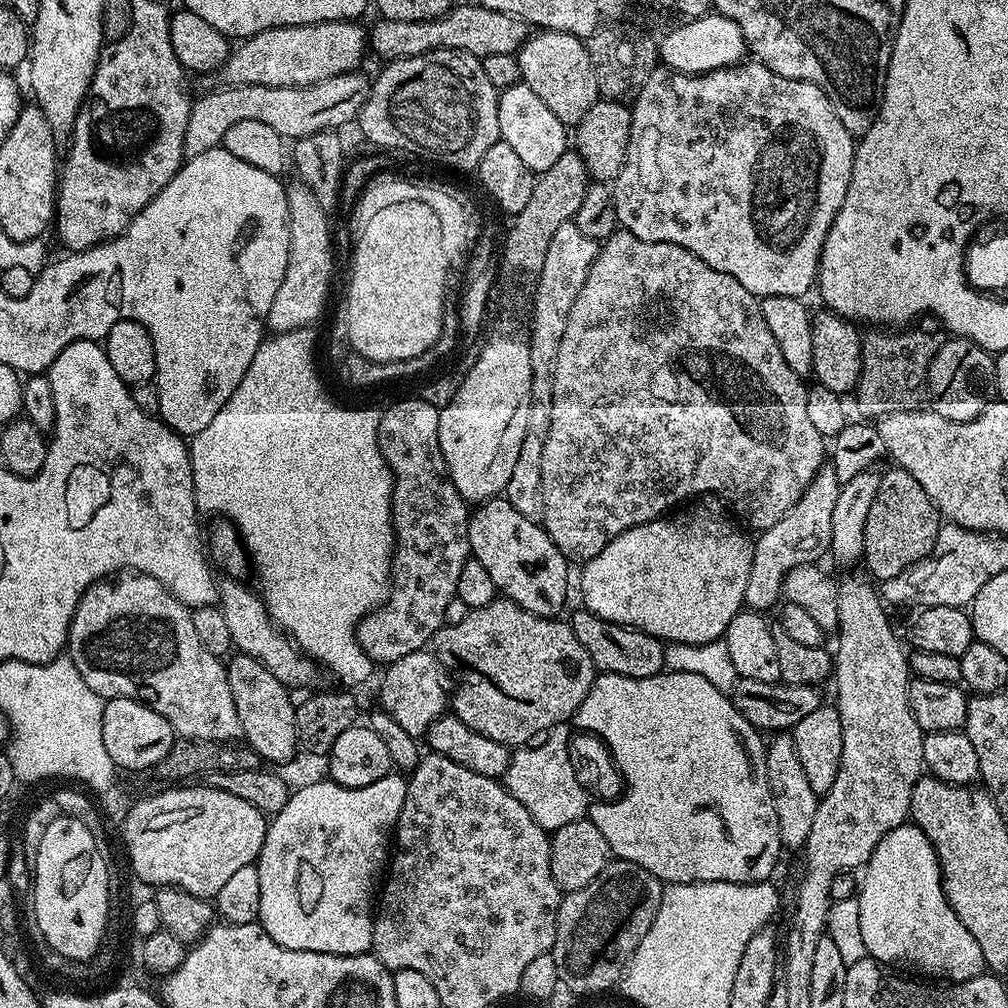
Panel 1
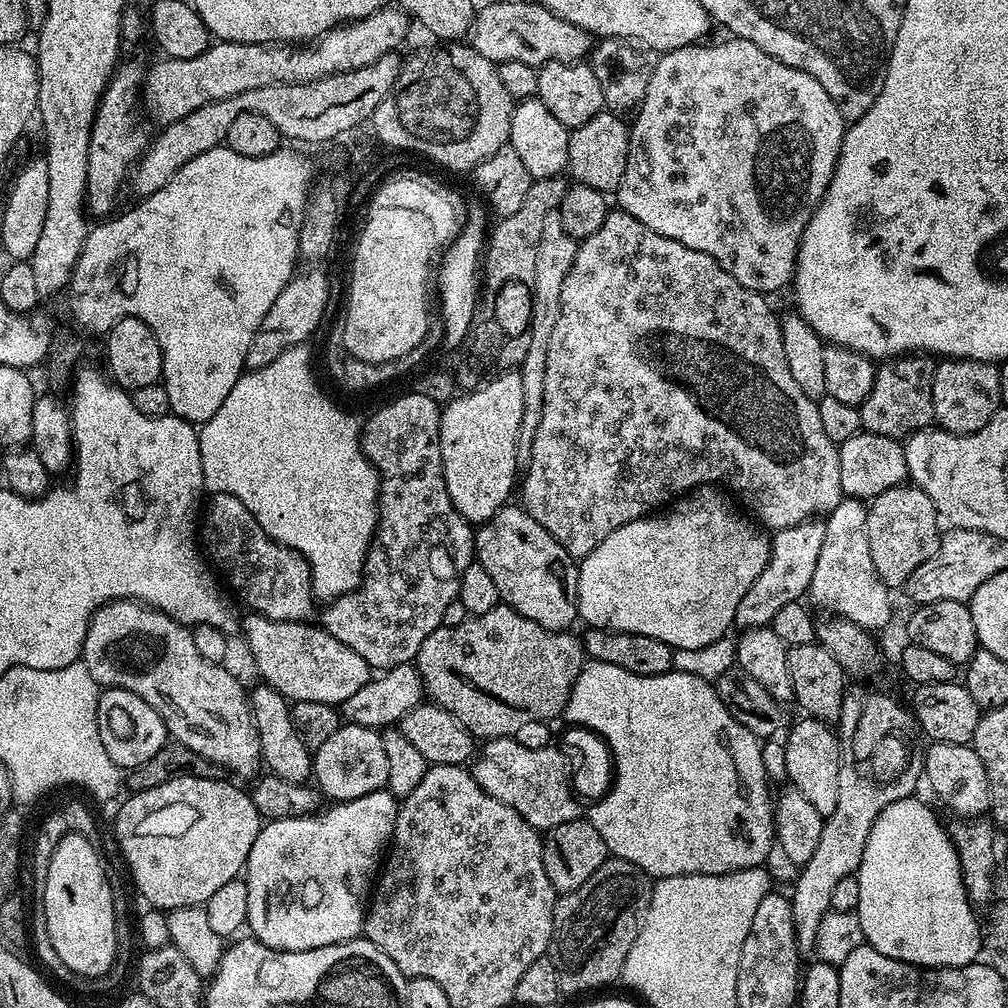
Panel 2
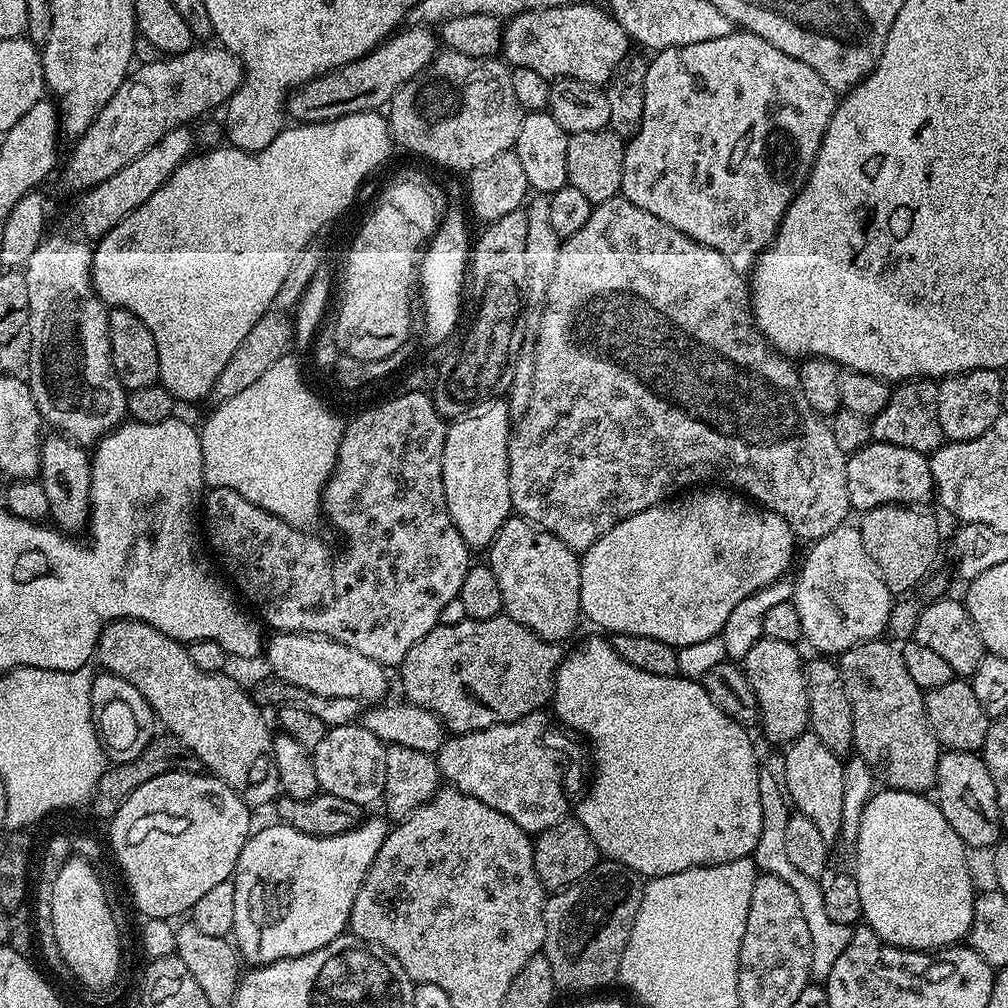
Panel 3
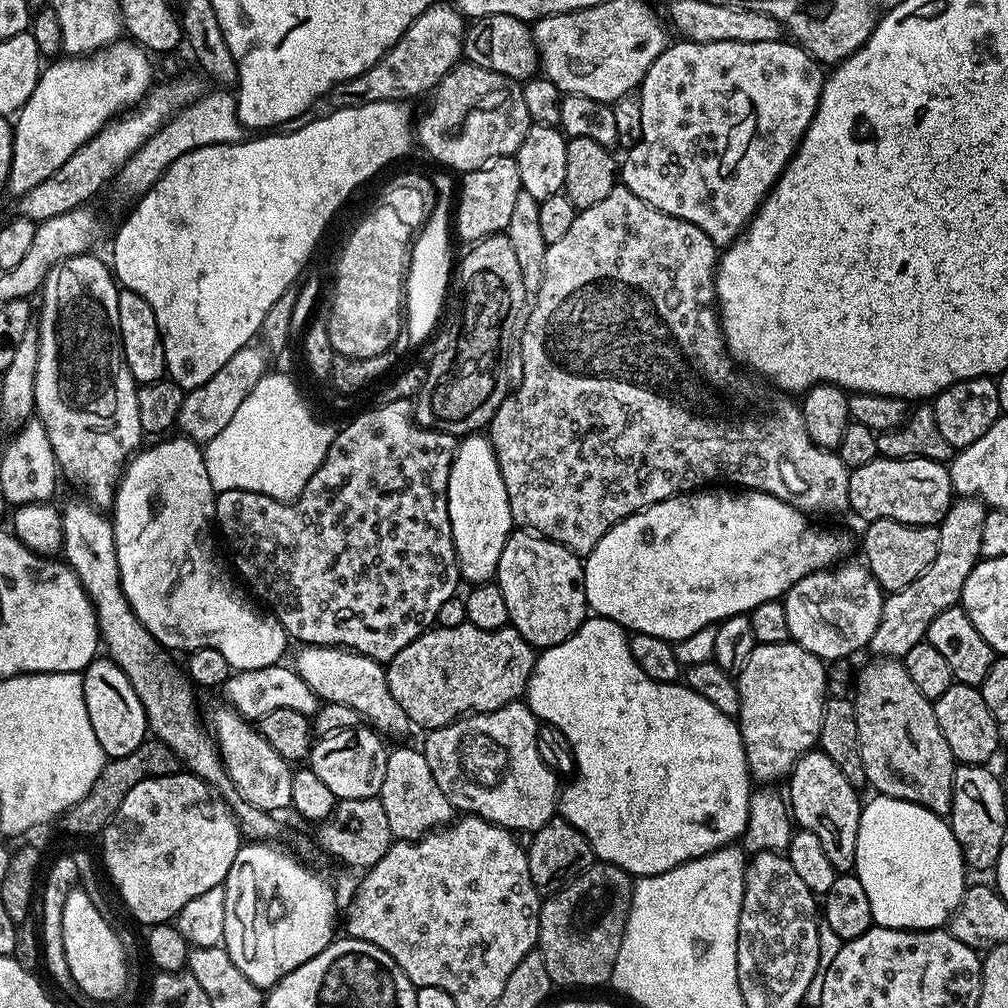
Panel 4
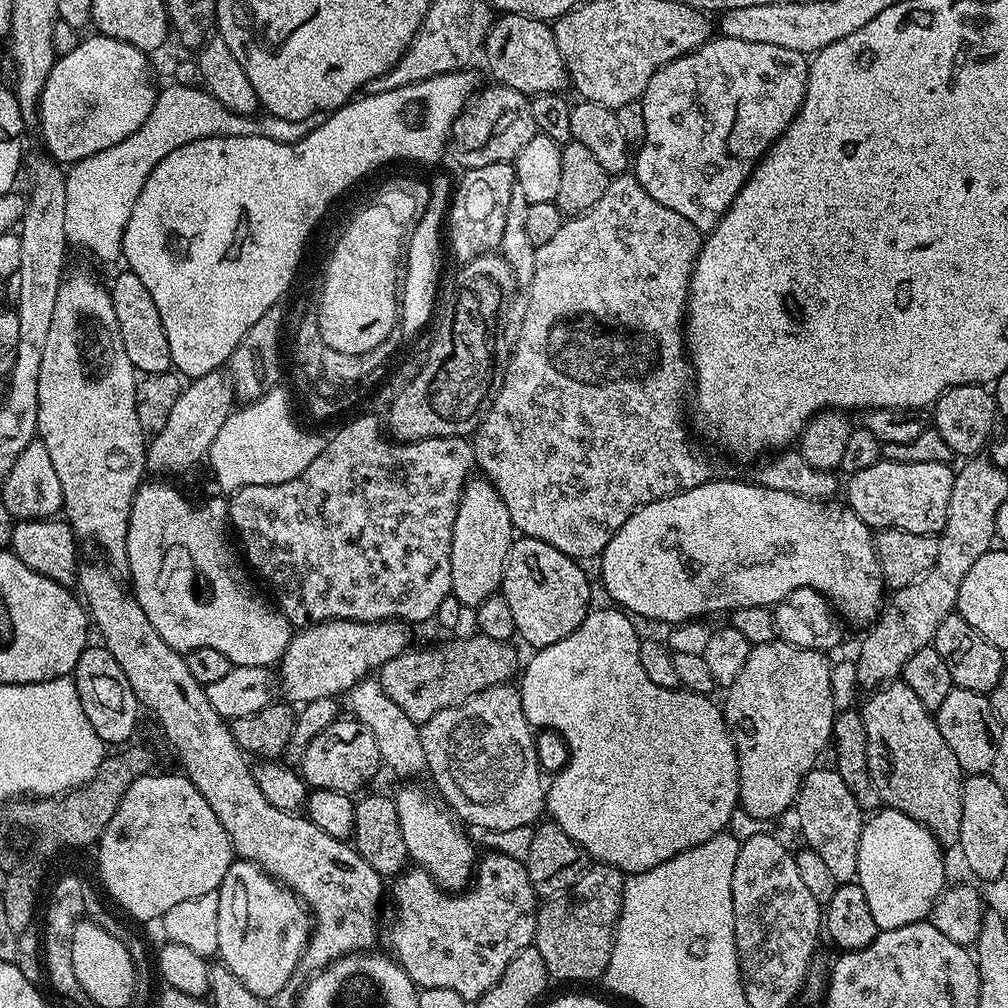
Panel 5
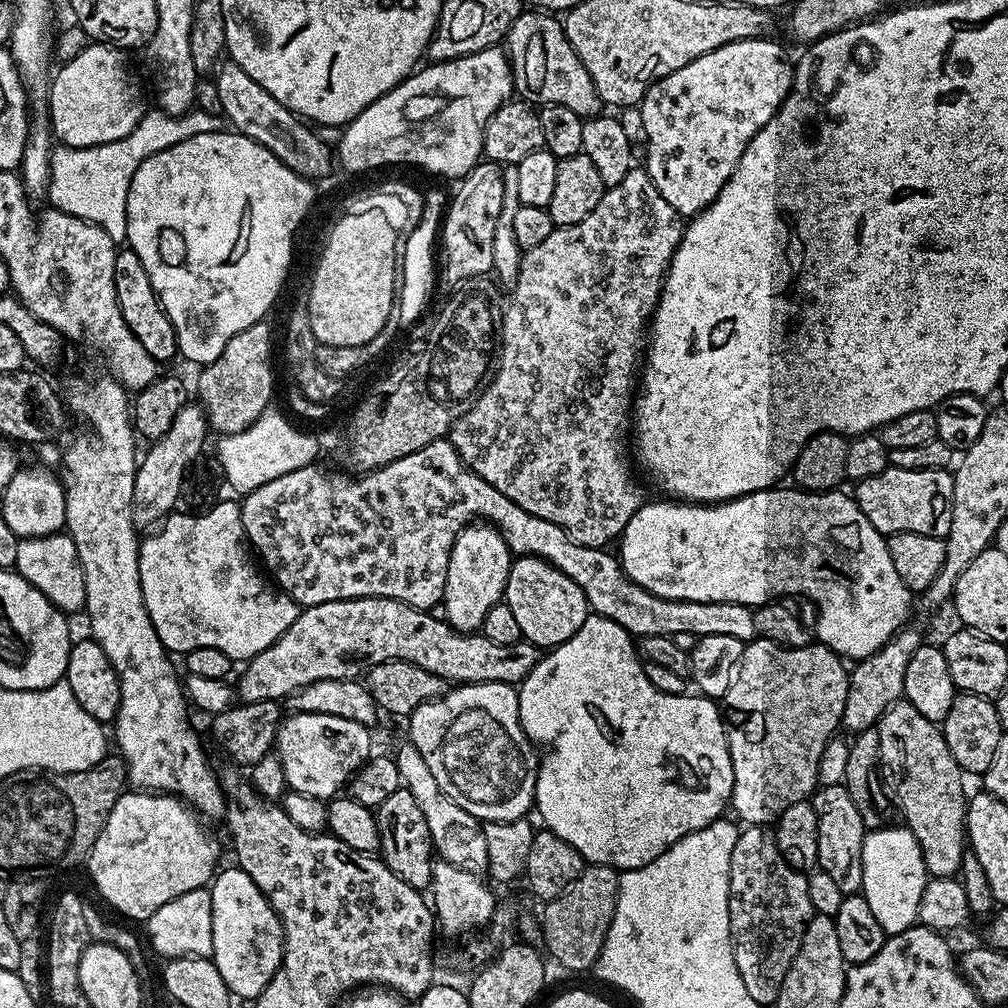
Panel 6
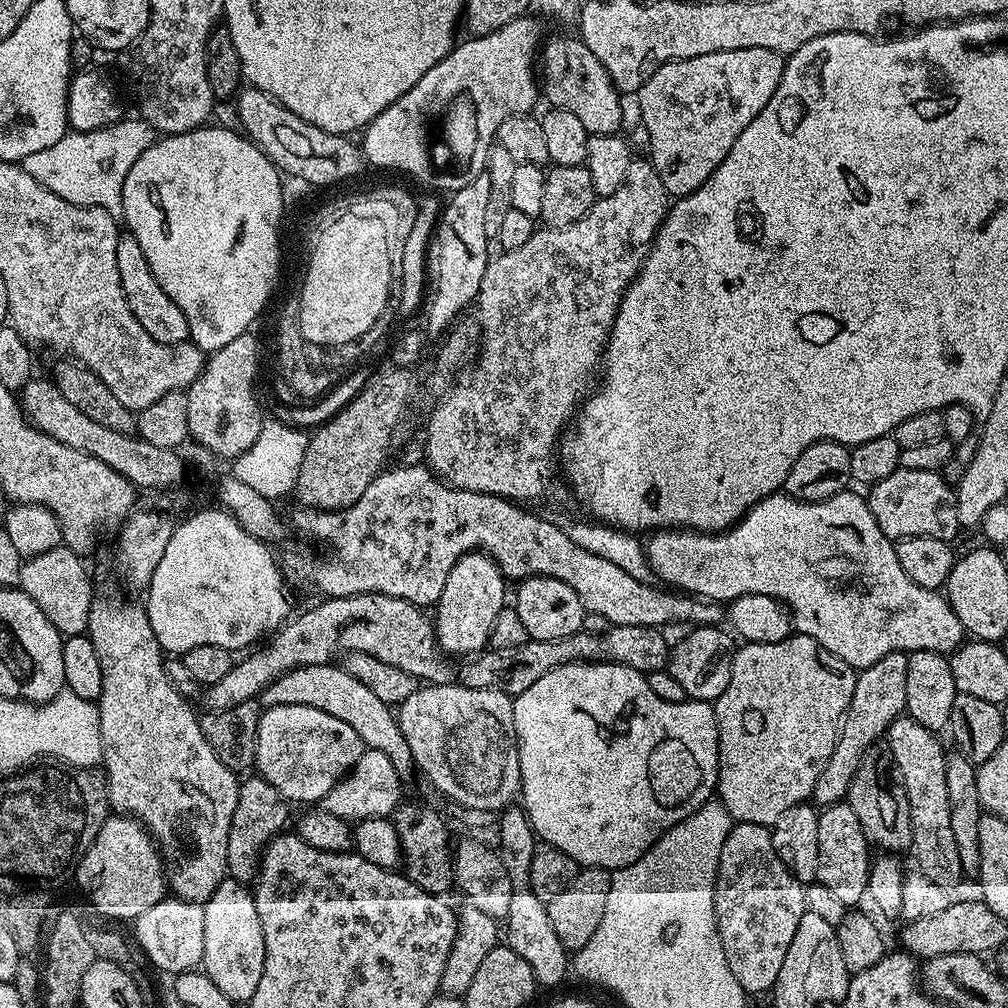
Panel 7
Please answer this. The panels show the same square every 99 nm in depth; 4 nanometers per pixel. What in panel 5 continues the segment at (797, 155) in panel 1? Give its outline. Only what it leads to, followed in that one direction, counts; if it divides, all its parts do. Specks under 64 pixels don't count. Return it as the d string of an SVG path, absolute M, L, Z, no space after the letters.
M717 35L702 47L694 49L693 52L687 52L674 62L662 66L656 71L654 78L650 78L642 97L644 117L646 118L646 140L639 145L637 152L640 153L637 156L635 153L634 156L634 175L638 183L646 190L646 194L650 194L650 198L654 198L654 202L662 202L662 206L670 206L670 210L674 210L674 214L682 214L682 218L686 218L686 222L694 222L694 226L701 234L711 232L742 190L754 165L772 147L772 143L788 129L791 120L800 113L800 107L806 94L809 63L809 57L798 50L786 50L782 46L766 46L766 42L738 42L738 38Z

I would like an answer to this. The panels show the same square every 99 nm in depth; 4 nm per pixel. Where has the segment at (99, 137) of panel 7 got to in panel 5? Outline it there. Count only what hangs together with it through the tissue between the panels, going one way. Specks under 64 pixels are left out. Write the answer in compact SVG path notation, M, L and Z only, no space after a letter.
M175 82L169 85L169 88L161 87L157 91L154 110L150 110L146 122L142 122L142 126L138 126L134 134L122 138L122 142L114 142L114 146L98 154L90 154L90 158L82 158L67 169L64 181L66 182L66 230L69 241L73 245L78 244L85 248L90 255L97 256L104 264L112 264L115 260L121 259L124 251L124 231L130 222L134 202L138 202L138 194L142 194L142 186L146 186L146 178L150 178L150 170L154 170L154 166L158 166L158 162L162 162L166 154L178 150L178 146L186 146L190 142L211 136L265 136L274 142L293 144L306 138L306 134L310 134L321 122L319 115L307 116L301 120L287 120L267 114L243 116L222 106L222 102L218 102L218 98L214 98L204 88L191 88Z

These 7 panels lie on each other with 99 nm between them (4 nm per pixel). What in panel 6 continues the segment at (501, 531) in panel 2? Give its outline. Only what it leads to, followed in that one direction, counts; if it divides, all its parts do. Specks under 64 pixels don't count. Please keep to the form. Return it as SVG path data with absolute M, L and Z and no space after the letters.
M517 556L510 566L503 603L510 606L514 619L518 621L521 637L541 650L557 648L566 642L590 618L586 594L578 582L573 582L550 562L537 556Z

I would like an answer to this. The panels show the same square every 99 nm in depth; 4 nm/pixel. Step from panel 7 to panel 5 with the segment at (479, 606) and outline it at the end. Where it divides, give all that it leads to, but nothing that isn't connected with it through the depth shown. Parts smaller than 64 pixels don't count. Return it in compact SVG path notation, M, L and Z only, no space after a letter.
M487 478L469 479L460 496L458 514L452 527L450 582L452 595L463 606L475 606L500 592L506 554L514 539L510 510Z

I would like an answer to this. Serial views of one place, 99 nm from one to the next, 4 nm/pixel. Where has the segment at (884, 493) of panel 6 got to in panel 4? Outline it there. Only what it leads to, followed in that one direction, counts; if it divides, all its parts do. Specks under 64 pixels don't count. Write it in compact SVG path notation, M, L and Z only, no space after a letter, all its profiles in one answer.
M879 455L850 471L848 508L856 511L864 522L893 520L903 524L939 525L954 503L952 479L947 467L936 460L906 458L895 460Z

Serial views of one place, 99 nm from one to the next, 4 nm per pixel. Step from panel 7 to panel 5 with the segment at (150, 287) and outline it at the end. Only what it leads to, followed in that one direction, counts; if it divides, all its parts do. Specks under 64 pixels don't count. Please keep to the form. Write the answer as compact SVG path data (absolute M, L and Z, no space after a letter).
M121 270L110 283L114 315L118 317L118 330L122 334L122 346L126 346L126 355L134 365L137 373L158 374L172 368L170 358L170 342L166 342L166 330L162 326L162 314L158 314L158 306L154 306L154 298L150 298L150 290L142 286L142 278L138 274Z

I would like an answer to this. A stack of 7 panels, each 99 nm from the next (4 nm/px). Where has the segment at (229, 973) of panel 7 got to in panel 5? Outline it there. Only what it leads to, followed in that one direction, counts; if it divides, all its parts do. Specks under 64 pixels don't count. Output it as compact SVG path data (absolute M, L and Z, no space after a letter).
M237 859L230 870L226 870L226 878L222 878L218 889L218 960L242 982L242 986L246 986L246 990L250 990L250 994L258 994L258 998L267 1001L279 997L281 990L292 982L292 974L300 968L309 935L310 913L299 896L249 860Z

